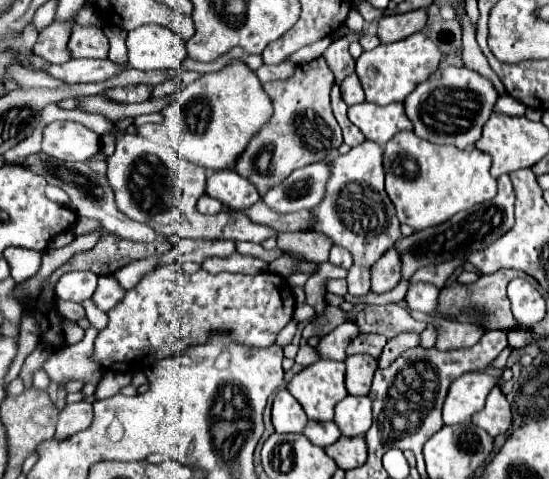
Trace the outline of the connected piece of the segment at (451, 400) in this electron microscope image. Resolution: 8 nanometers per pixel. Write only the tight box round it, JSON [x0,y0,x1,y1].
[443,371,499,425]

